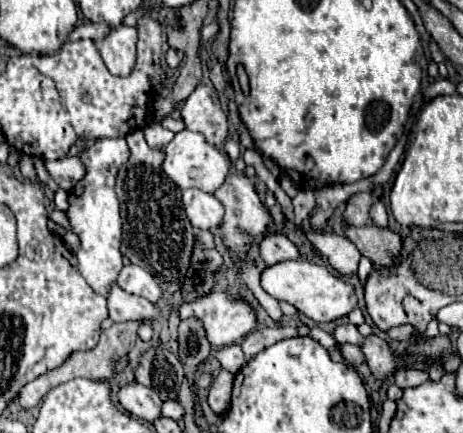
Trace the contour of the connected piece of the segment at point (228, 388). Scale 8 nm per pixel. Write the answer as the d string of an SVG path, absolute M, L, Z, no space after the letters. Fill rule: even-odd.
M220 370L218 378L214 378L212 386L208 388L208 406L212 412L222 414L228 404L230 404L230 392L232 392L232 380L234 374L230 374L228 370Z

